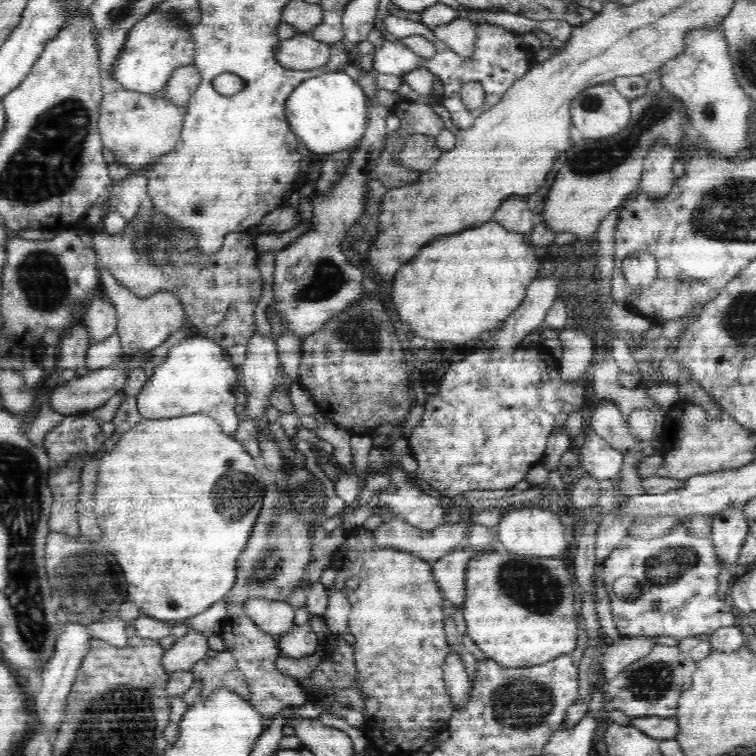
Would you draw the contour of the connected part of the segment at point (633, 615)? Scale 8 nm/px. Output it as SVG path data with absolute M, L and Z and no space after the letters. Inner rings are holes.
M682 524L674 526L666 535L654 539L654 540L633 540L629 538L628 534L622 539L622 542L609 554L609 557L603 562L602 574L600 577L604 579L604 585L606 585L606 593L610 597L610 606L612 607L612 617L614 617L614 624L616 624L616 629L619 631L621 638L624 637L636 637L636 636L646 636L646 637L672 637L678 640L687 638L688 636L699 636L702 634L712 635L720 627L729 627L732 625L738 625L738 613L732 605L731 601L722 601L718 597L718 574L720 574L720 559L716 557L714 552L714 545L712 539L705 539L692 534L686 527ZM620 576L633 576L638 580L642 586L642 594L636 600L620 600L612 591L612 584Z

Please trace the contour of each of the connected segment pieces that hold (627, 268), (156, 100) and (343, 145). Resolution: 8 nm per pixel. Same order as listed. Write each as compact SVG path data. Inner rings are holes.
M636 251L624 260L624 277L632 289L649 287L657 277L657 261L650 258L646 251Z
M126 89L103 94L100 105L99 133L103 146L114 153L115 161L129 165L133 170L140 170L143 164L152 163L157 157L172 152L180 142L184 124L184 108L180 108L163 93L140 93Z
M328 71L303 80L285 102L291 131L314 154L330 154L357 146L368 122L366 112L366 95L346 71Z

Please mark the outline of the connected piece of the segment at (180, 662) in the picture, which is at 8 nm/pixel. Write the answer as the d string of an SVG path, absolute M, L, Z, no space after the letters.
M190 629L188 634L185 634L165 651L162 667L168 671L168 674L176 671L188 671L198 660L206 657L208 650L210 650L208 637L195 629Z

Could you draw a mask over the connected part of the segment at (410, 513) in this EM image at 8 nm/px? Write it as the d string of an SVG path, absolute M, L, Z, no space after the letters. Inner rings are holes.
M402 468L396 472L388 471L388 476L396 489L396 494L387 491L378 492L375 496L379 500L378 506L384 505L394 512L400 519L420 530L432 530L444 525L444 514L447 510L443 506L445 500L440 496L422 492L406 477Z

